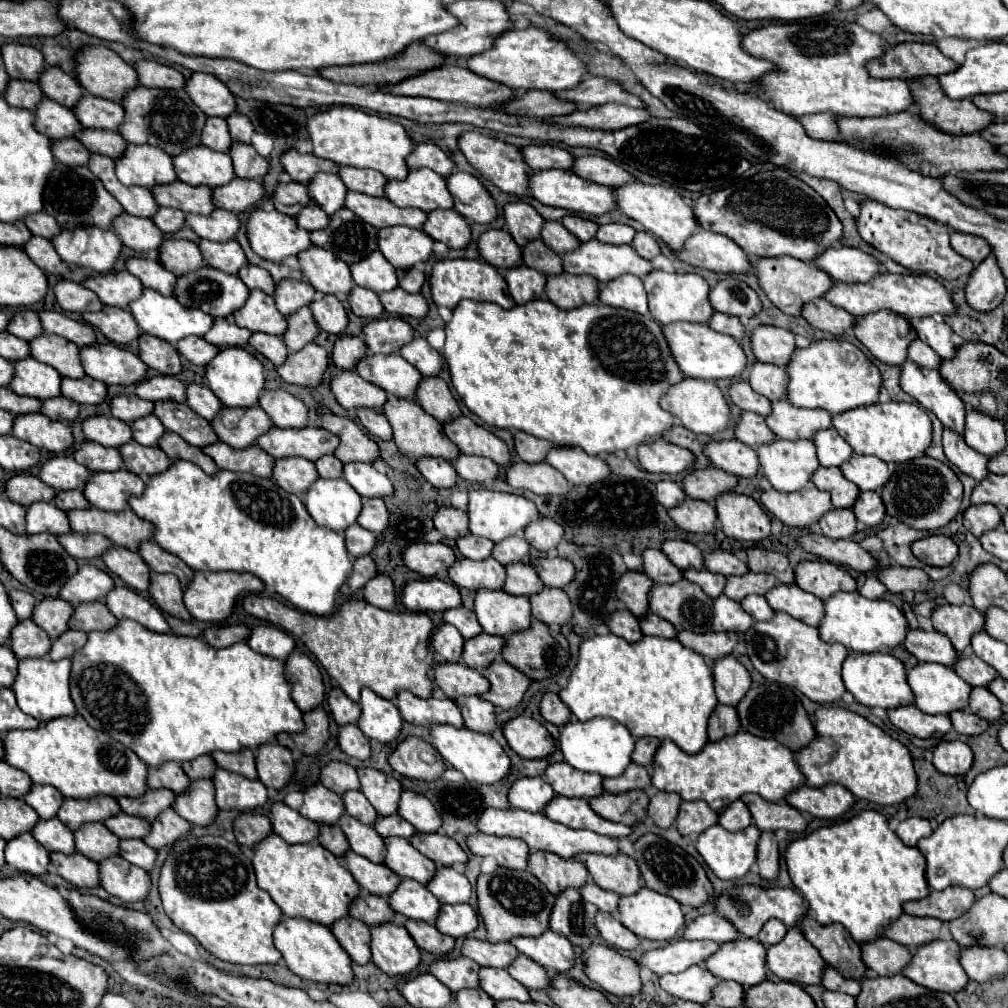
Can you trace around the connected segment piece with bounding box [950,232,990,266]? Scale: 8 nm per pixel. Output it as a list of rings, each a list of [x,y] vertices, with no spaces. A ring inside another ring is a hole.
[[[952,232],[952,234],[950,234],[950,244],[952,244],[952,248],[954,248],[960,256],[964,256],[964,258],[968,258],[968,260],[976,258],[976,260],[972,260],[976,266],[978,266],[984,258],[990,256],[988,244],[984,244],[984,240],[980,240],[978,236],[964,236],[964,234],[960,234],[960,232]]]

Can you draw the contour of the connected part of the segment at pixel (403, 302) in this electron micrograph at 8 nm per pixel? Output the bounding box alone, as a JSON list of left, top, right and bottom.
[378,288,428,318]

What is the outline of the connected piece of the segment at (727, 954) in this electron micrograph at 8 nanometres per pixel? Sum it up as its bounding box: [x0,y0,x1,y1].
[704,938,766,986]

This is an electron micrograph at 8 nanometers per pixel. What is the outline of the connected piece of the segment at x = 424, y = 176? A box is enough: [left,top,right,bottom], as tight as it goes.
[384,168,454,212]

